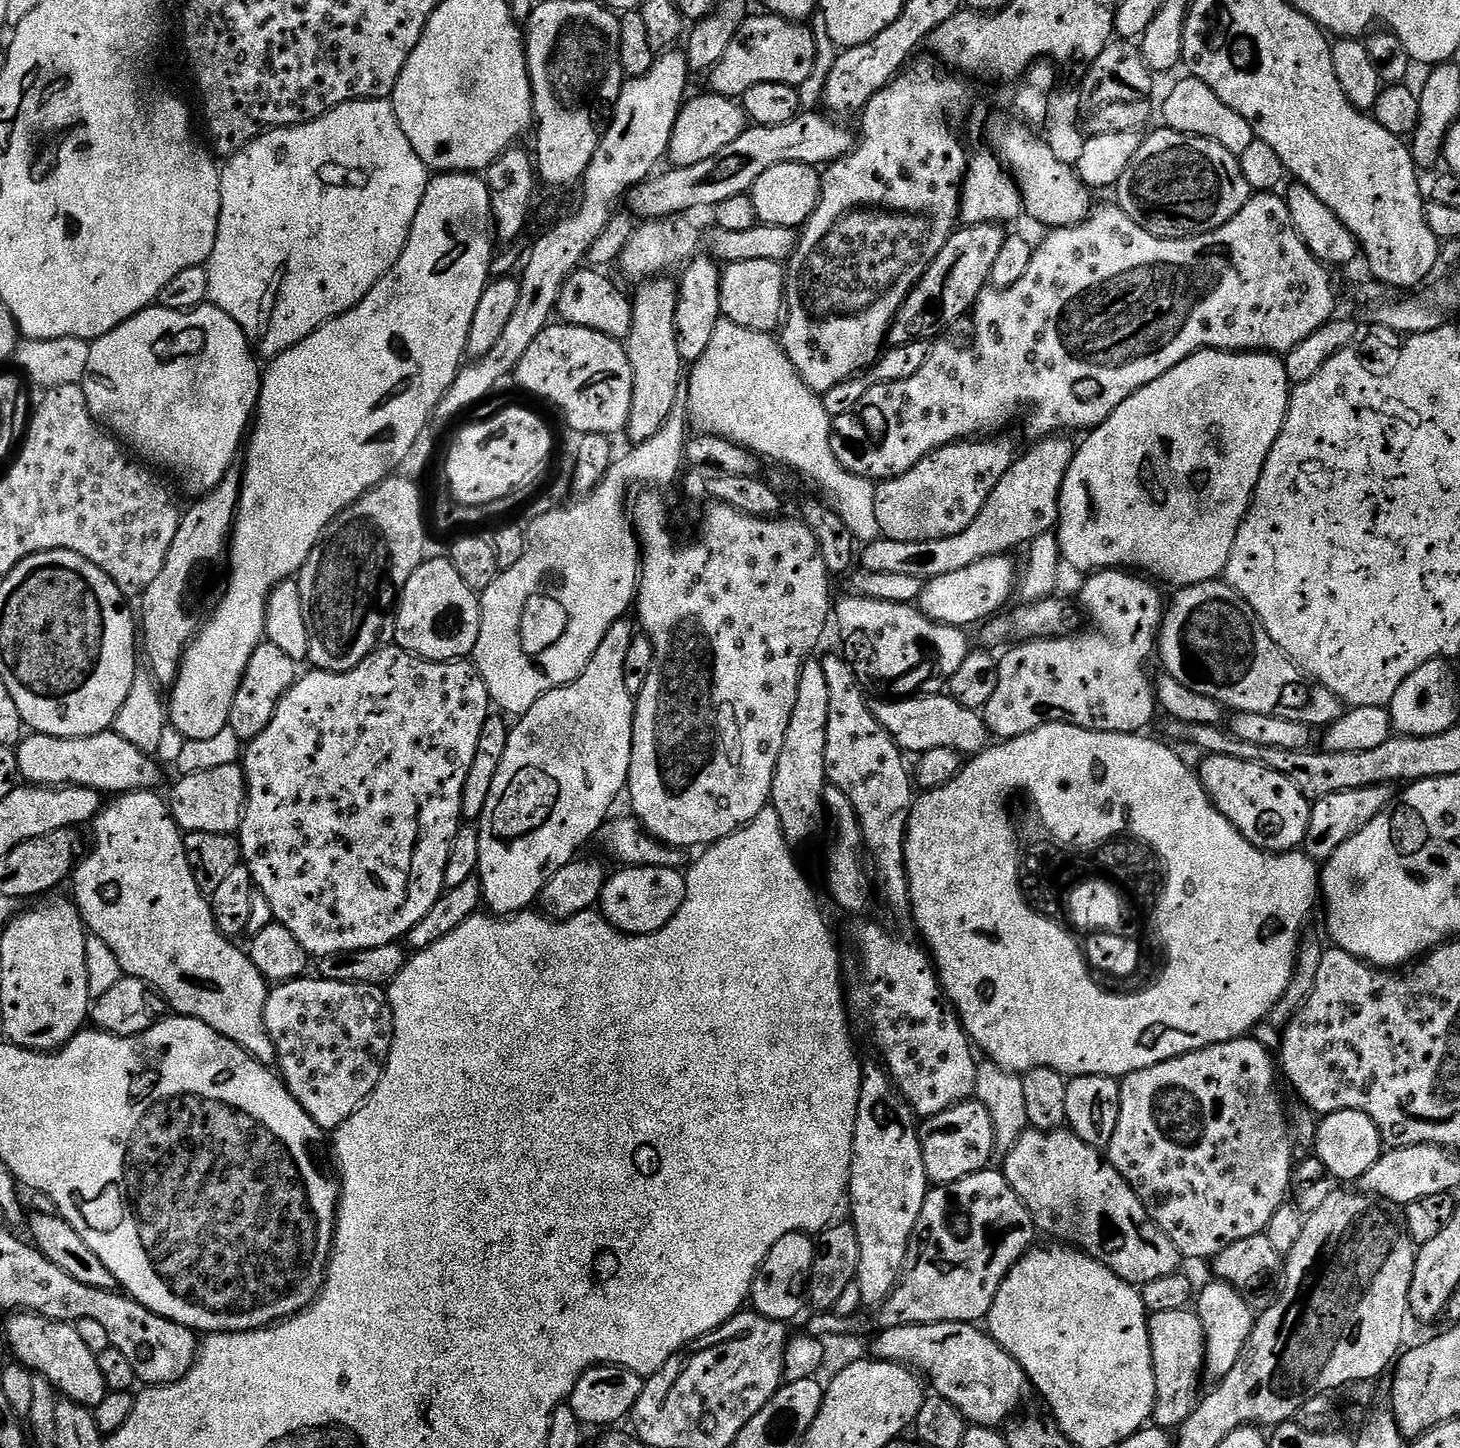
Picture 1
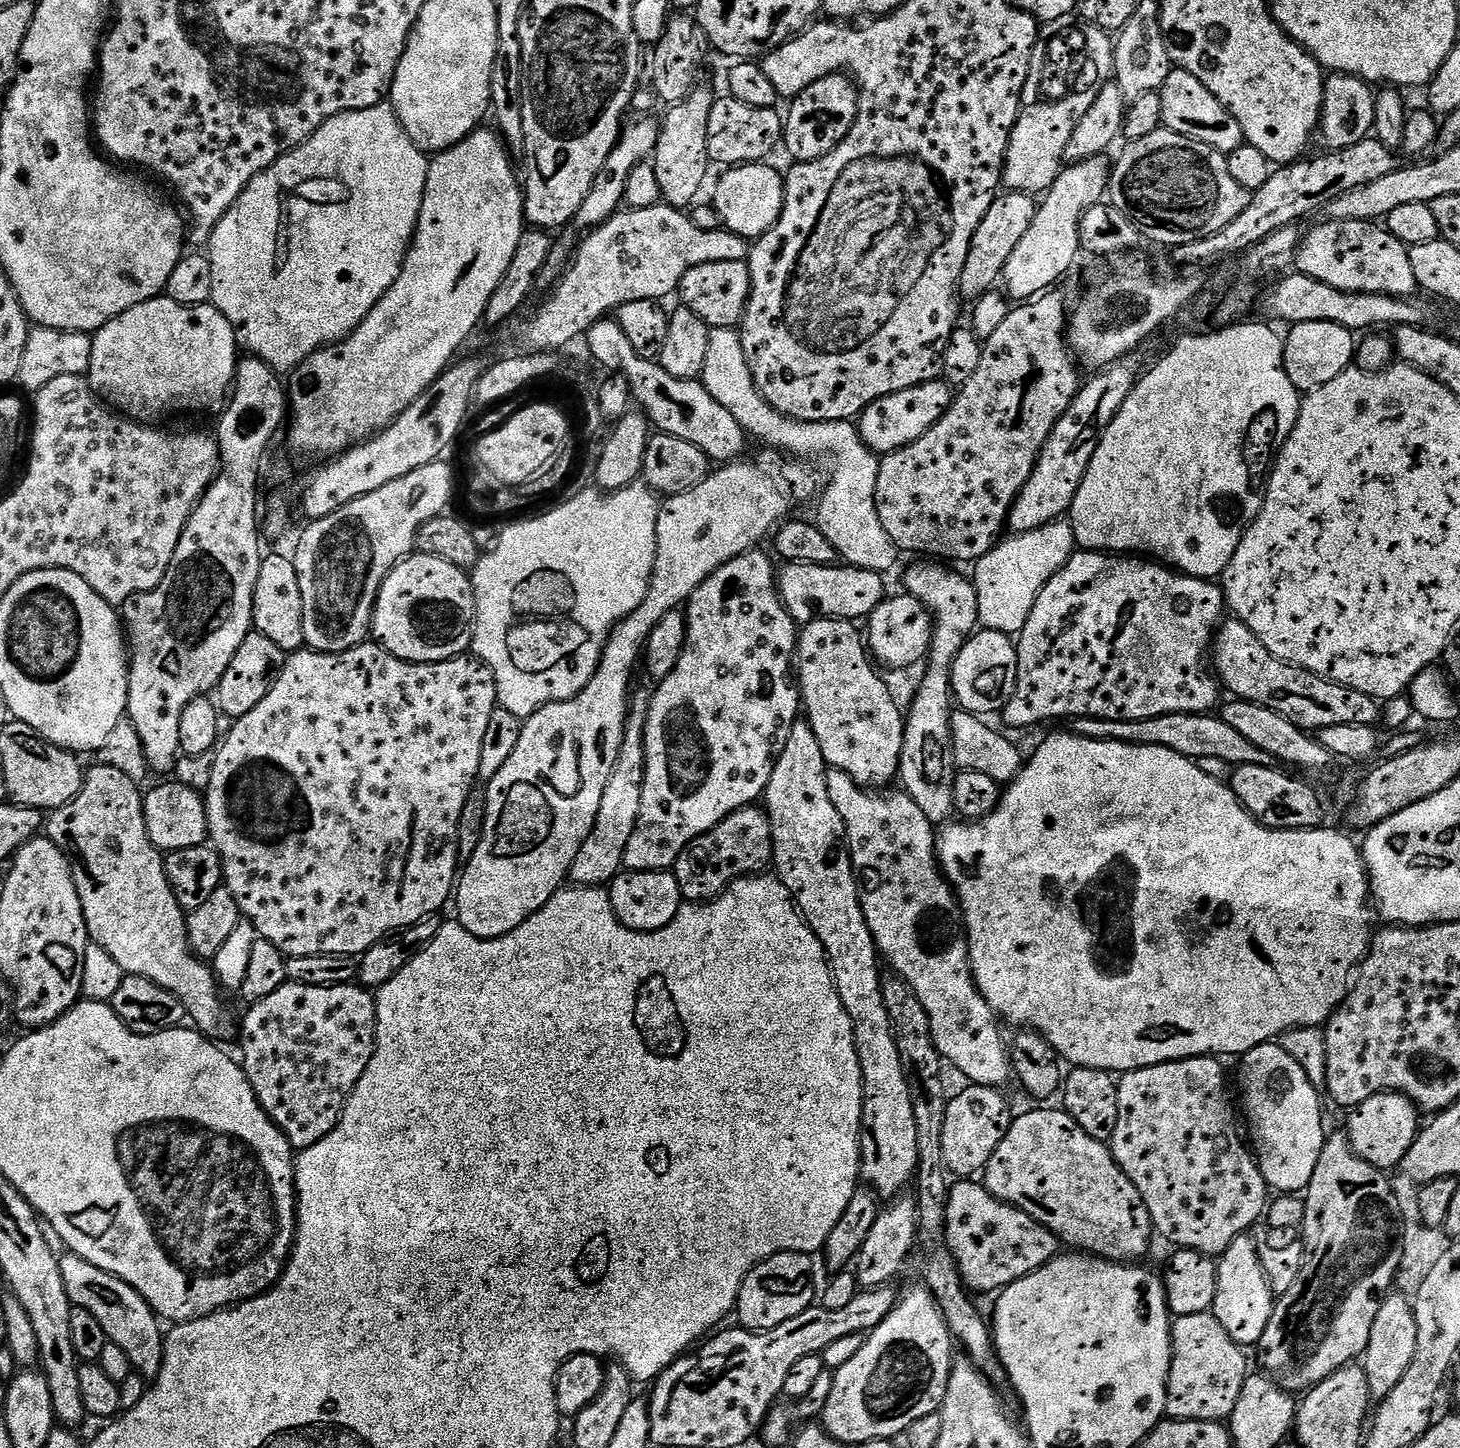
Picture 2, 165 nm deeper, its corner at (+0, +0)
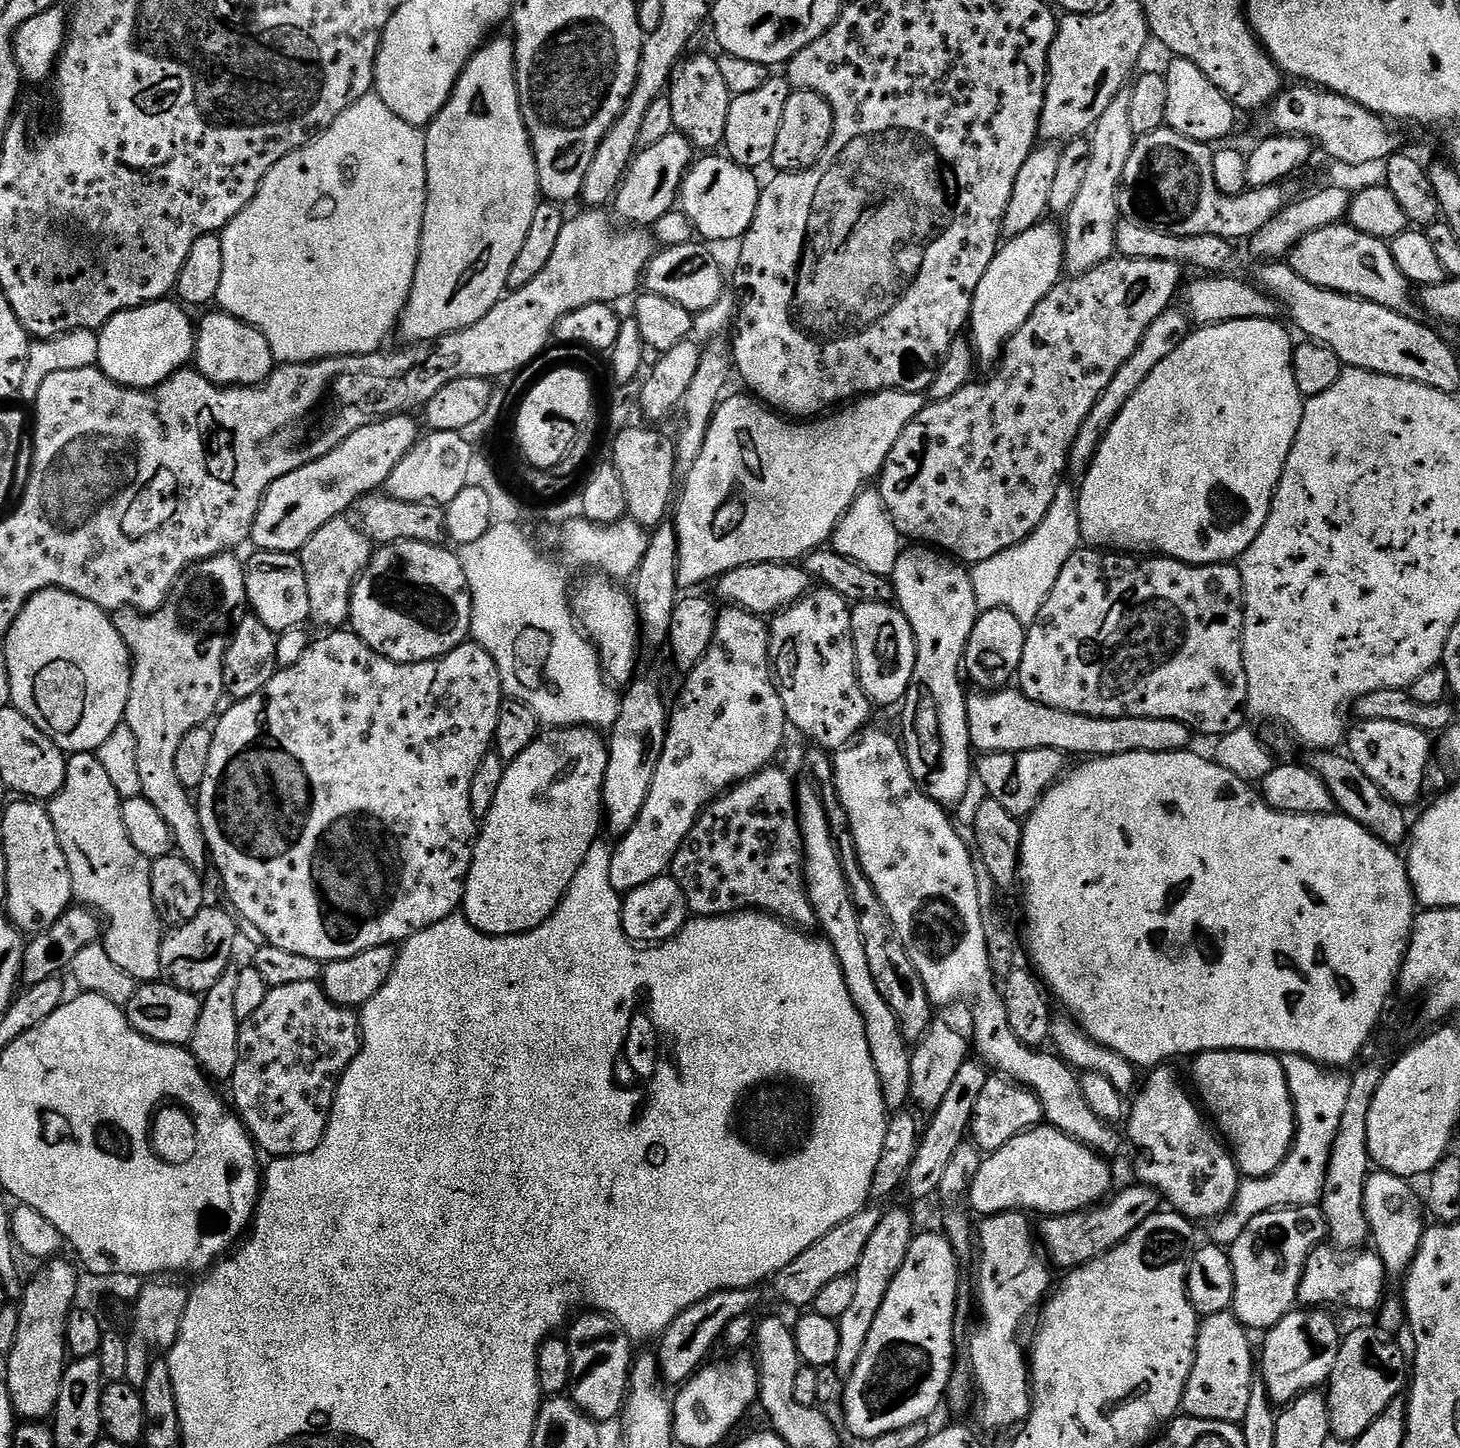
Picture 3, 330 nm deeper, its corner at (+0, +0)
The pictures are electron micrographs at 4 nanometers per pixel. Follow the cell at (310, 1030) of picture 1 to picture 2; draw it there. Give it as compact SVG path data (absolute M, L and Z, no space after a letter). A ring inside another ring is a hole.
M289 982L247 1010L238 1028L238 1041L250 1086L262 1110L286 1133L293 1149L314 1146L336 1129L354 1086L358 1086L358 1078L366 1074L366 1066L374 1058L375 995L356 982L338 986L302 986Z

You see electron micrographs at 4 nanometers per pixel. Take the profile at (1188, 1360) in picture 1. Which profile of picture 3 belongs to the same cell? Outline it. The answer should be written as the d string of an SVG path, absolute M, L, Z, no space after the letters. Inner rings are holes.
M1231 1310L1210 1314L1199 1321L1194 1366L1184 1391L1183 1415L1243 1425L1254 1379L1254 1348L1252 1352L1248 1336L1249 1329L1240 1323L1236 1313Z

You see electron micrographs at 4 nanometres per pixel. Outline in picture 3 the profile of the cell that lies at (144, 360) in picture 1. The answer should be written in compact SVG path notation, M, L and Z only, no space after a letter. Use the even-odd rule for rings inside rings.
M171 299L155 300L141 308L131 308L125 312L114 314L110 322L101 328L98 335L98 367L114 382L124 388L139 388L147 390L157 388L162 382L169 380L177 370L189 367L190 361L196 355L196 324L191 320L185 309L179 303L171 304Z

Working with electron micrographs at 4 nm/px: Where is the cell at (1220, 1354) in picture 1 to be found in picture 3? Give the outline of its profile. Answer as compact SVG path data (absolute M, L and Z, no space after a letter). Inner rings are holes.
M1311 1204L1301 1208L1276 1208L1272 1212L1258 1214L1242 1232L1241 1237L1230 1247L1234 1266L1234 1298L1231 1311L1236 1313L1240 1323L1249 1330L1267 1330L1276 1325L1286 1313L1297 1307L1298 1282L1304 1273L1304 1262L1314 1248L1325 1243L1328 1223L1323 1207Z

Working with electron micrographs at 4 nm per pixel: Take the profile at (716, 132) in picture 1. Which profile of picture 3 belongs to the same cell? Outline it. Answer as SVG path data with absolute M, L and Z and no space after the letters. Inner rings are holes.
M773 75L766 86L753 90L750 94L732 97L730 114L726 117L726 138L722 145L729 160L753 170L760 170L763 164L771 165L774 142L778 139L778 126L782 126L782 114L792 93L793 89L783 75Z

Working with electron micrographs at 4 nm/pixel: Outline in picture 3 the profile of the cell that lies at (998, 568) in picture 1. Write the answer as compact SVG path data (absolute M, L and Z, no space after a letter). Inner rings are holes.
M857 604L852 609L852 637L862 690L873 705L899 705L908 695L915 670L916 640L910 622L892 604Z

